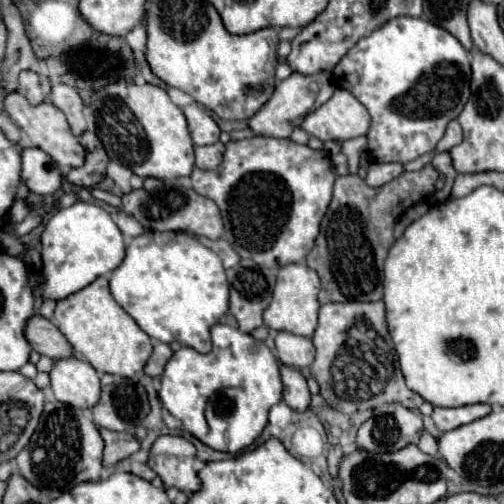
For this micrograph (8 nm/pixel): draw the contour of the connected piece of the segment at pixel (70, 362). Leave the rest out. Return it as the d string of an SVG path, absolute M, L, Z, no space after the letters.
M78 355L66 357L64 361L54 361L50 371L52 391L58 401L72 407L92 407L100 397L100 377L98 371L88 365L88 361Z

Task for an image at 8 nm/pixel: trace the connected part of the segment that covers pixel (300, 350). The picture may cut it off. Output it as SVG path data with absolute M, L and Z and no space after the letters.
M280 331L276 335L276 349L278 349L278 359L284 365L292 367L306 367L314 361L314 345L310 337L294 335L288 331Z

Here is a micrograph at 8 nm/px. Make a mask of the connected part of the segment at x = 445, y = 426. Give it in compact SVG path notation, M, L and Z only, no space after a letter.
M478 403L478 405L464 405L464 407L454 407L454 409L442 409L442 407L434 407L432 419L436 423L436 427L440 431L450 431L456 429L460 425L472 423L480 417L486 417L490 413L490 405Z

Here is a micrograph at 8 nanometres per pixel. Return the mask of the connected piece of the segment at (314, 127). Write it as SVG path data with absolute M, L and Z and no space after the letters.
M336 89L322 107L312 111L302 121L300 127L310 137L316 137L320 141L344 141L366 135L370 127L370 115L352 93Z

